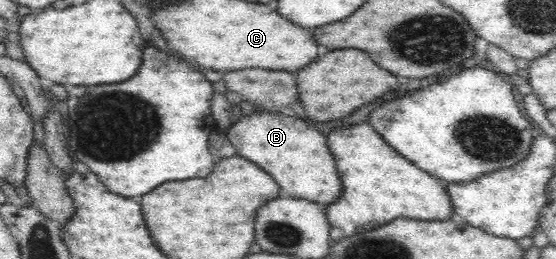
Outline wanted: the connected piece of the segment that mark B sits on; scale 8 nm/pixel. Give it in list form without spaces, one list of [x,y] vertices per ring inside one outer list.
[[[255,111],[252,114],[241,113],[239,119],[230,122],[225,133],[236,155],[257,164],[275,180],[280,188],[280,195],[294,199],[305,199],[322,206],[334,203],[342,193],[343,187],[336,168],[335,158],[327,148],[325,136],[317,132],[313,126],[308,126],[307,120],[283,113],[270,111]]]

